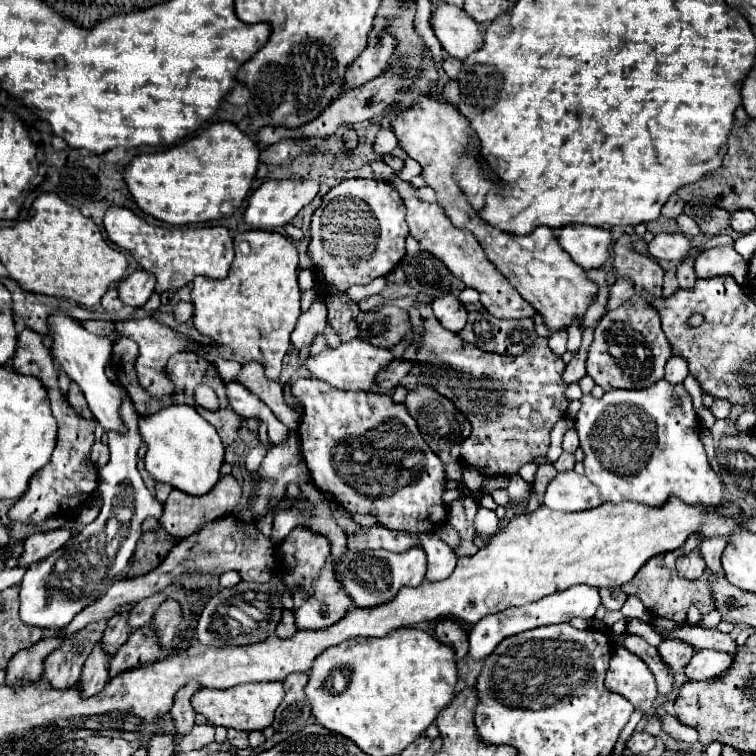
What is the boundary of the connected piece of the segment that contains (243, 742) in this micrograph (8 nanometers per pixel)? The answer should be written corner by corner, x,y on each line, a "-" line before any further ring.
229,729
227,739
229,739
229,741
233,743
233,747
237,747
237,749
245,749
245,747
249,747
249,739
247,739
247,733
245,733
245,731

